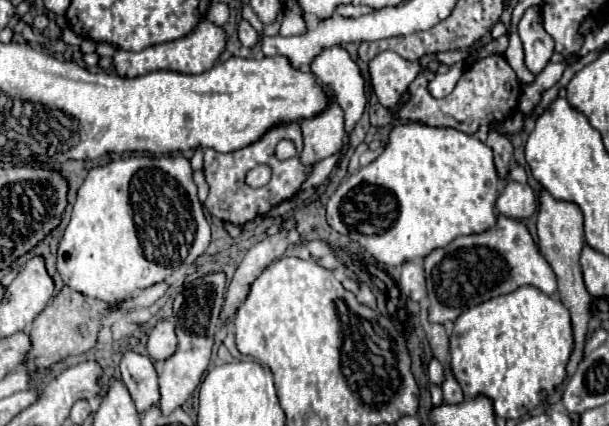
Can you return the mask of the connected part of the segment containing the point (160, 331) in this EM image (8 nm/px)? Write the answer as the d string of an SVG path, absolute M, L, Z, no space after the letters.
M160 319L148 337L148 355L154 361L168 359L178 347L178 339L174 333L174 323L168 319Z

